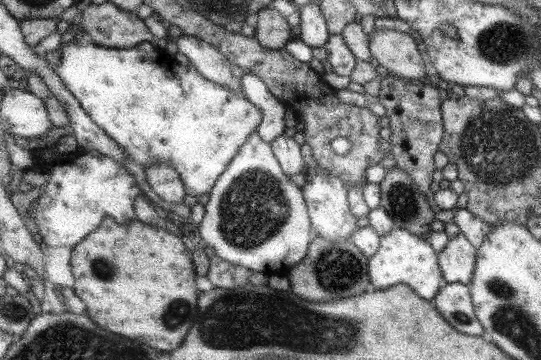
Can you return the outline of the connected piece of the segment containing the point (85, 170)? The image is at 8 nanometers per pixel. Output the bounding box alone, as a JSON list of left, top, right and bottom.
[30,154,143,248]

